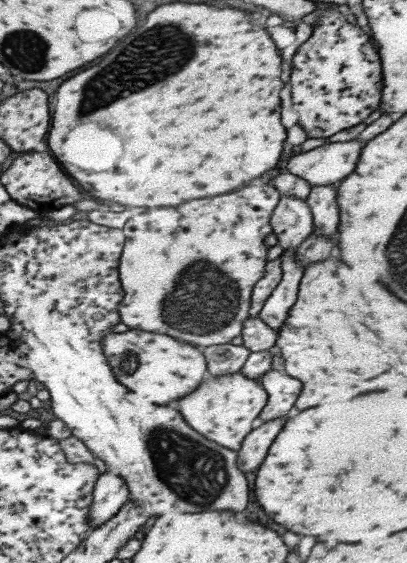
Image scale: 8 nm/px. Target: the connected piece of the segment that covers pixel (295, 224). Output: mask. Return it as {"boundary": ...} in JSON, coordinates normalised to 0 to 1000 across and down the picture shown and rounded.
{"boundary":[[[688,346],[683,364],[666,382],[666,401],[695,448],[710,442],[725,446],[771,412],[764,371],[737,352]]]}

